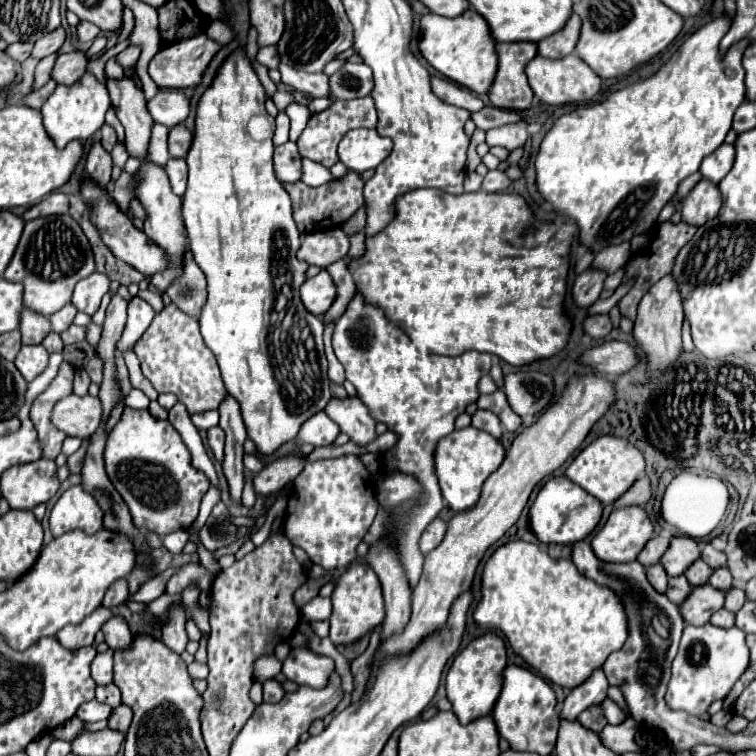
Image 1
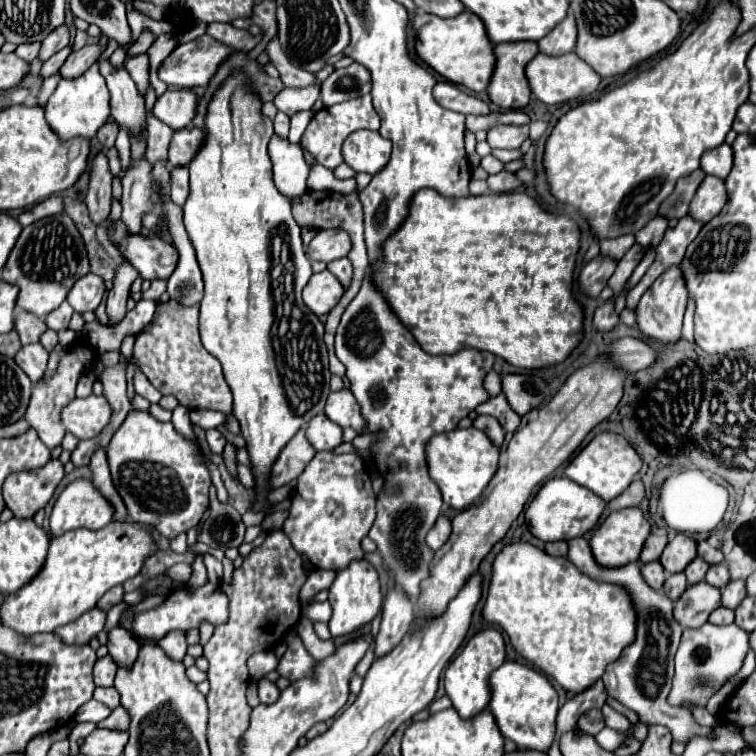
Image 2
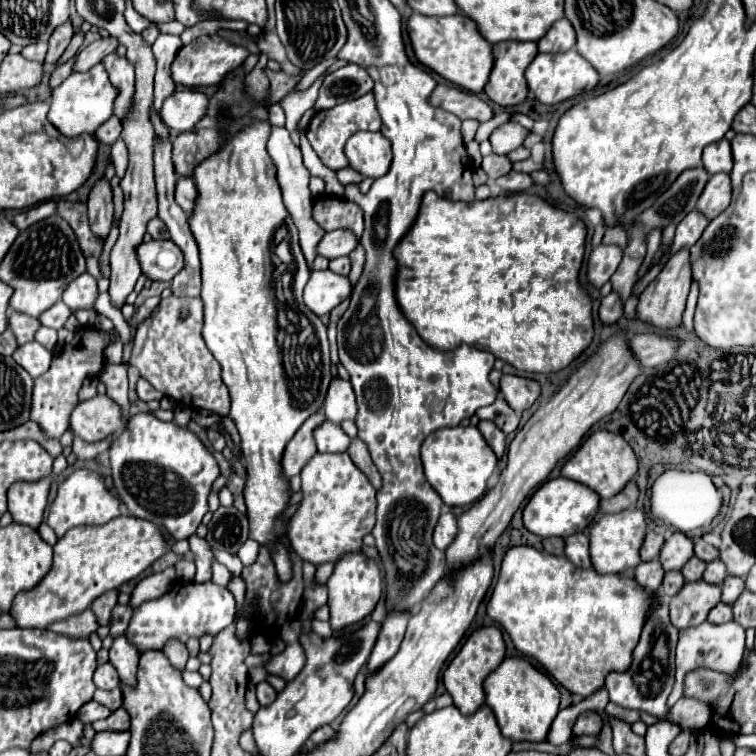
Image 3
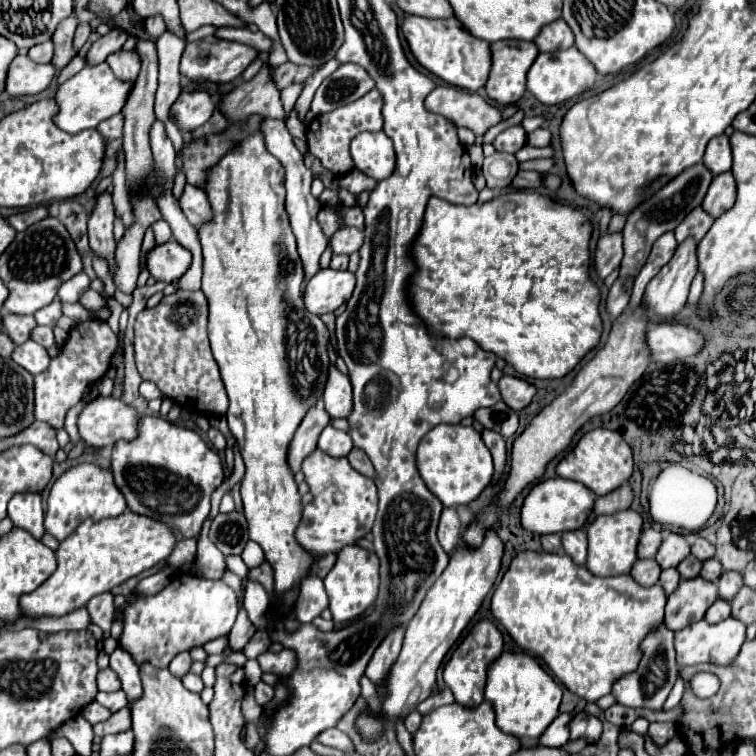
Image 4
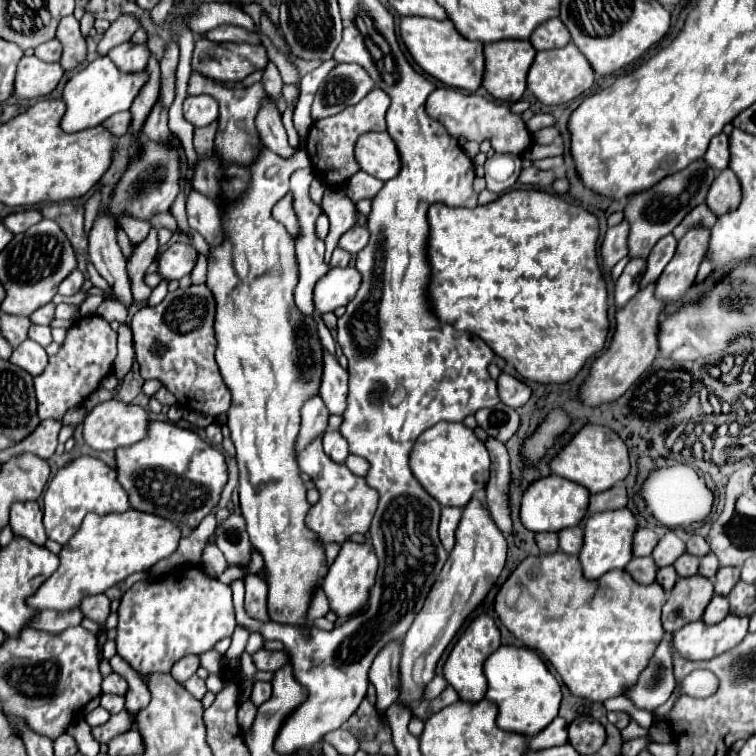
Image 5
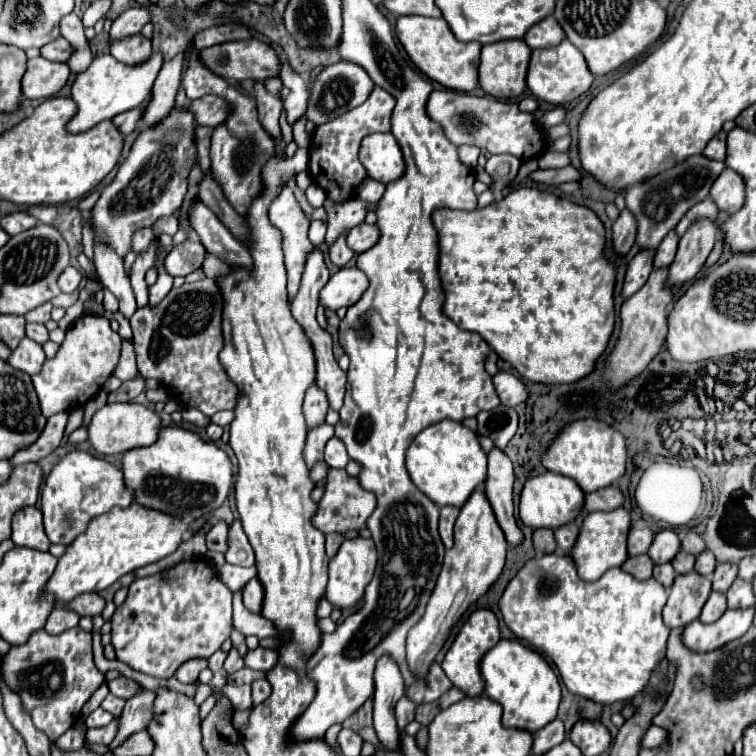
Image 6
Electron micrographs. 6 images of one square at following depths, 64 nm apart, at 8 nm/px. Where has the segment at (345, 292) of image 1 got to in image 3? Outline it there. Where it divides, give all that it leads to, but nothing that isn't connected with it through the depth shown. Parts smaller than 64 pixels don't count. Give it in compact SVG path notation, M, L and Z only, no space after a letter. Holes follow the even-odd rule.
M342 256L342 258L336 258L336 260L330 260L330 270L340 274L340 276L348 276L350 274L350 258Z

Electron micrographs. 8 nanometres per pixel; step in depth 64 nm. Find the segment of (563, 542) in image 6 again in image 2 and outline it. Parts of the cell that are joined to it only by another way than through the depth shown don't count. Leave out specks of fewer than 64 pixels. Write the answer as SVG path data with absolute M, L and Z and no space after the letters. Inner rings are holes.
M574 538L568 542L570 550L568 550L568 558L570 562L584 572L586 576L600 580L600 582L610 582L610 584L618 584L622 588L626 588L626 592L632 598L632 604L636 610L644 608L646 616L638 614L636 620L636 640L624 648L624 652L620 654L620 660L614 660L602 680L606 684L608 694L612 694L616 700L620 700L626 708L634 710L638 714L638 722L646 724L646 726L666 726L672 732L672 740L680 742L680 744L688 744L692 738L702 736L702 738L710 738L716 734L716 728L710 726L700 726L692 712L688 712L686 708L672 708L666 702L666 696L670 692L670 684L672 684L672 676L674 676L674 668L672 668L672 660L674 660L674 652L680 644L680 636L682 636L682 628L680 624L676 624L676 618L672 614L672 600L668 600L668 596L648 588L648 584L644 584L644 576L640 572L640 562L632 562L620 568L604 568L600 566L590 550L590 544L586 542L586 538Z

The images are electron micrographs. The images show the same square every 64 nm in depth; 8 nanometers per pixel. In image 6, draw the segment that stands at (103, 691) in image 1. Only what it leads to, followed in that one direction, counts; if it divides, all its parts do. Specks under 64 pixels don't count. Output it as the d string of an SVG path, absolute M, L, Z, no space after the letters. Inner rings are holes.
M108 694L108 696L104 698L104 702L102 702L102 708L108 710L112 716L120 716L120 712L122 712L122 708L124 708L124 700Z

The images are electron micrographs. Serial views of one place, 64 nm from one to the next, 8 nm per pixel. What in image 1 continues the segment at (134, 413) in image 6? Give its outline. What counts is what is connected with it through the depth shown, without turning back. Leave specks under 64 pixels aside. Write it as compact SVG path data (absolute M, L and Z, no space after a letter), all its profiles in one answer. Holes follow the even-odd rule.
M68 394L58 400L52 410L52 424L68 436L86 440L98 428L102 418L100 400L94 396Z

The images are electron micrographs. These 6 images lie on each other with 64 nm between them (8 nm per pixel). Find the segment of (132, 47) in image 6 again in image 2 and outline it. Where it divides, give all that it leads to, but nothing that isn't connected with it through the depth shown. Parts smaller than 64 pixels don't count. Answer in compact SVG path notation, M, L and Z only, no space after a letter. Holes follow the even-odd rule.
M108 60L100 62L100 74L104 76L110 90L110 106L114 120L122 124L130 136L144 136L148 110L144 104L144 96L138 92L130 74L124 68L112 68Z

